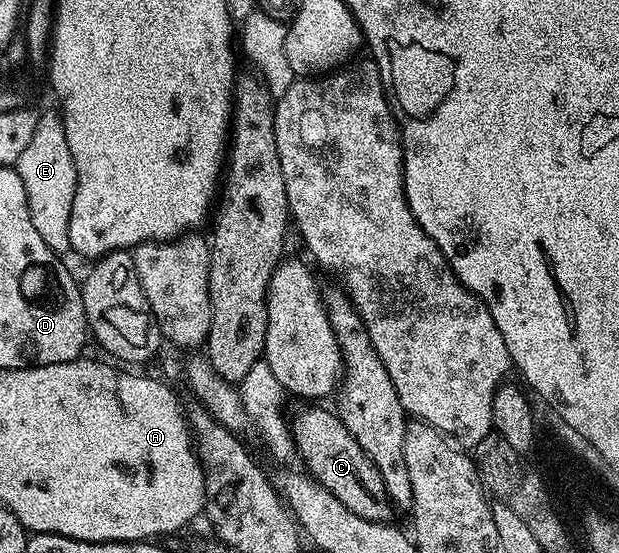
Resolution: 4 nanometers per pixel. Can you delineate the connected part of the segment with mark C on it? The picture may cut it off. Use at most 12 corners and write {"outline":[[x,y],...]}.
{"outline":[[334,410],[289,419],[297,459],[349,513],[391,523],[381,473]]}

